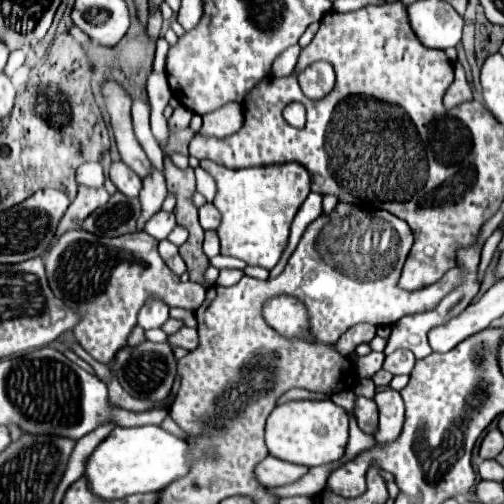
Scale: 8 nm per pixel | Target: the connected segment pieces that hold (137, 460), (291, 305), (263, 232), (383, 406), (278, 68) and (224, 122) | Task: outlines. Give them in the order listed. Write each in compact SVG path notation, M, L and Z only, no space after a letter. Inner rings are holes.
M116 426L112 434L98 444L86 464L86 478L90 480L90 490L104 498L124 498L130 494L160 492L164 486L184 478L192 468L188 444L160 426L138 426L122 428Z
M276 296L268 300L262 308L262 316L284 338L312 340L308 334L307 310L294 296Z
M200 160L200 166L212 174L218 184L214 206L222 214L222 222L216 230L220 236L220 254L272 270L286 248L290 224L310 194L308 170L298 162L234 170L210 160Z
M382 390L374 396L378 410L380 410L380 424L374 434L376 442L392 442L402 432L404 424L404 402L400 392L396 390Z
M292 46L288 48L284 54L280 54L276 60L274 60L274 66L272 66L272 76L288 76L292 74L296 62L298 62L298 56L300 56L300 46Z
M232 102L228 106L222 106L218 108L216 112L210 112L210 114L204 114L204 124L202 124L202 134L208 134L208 136L216 136L216 138L222 138L222 136L230 136L234 132L238 132L244 124L244 116L242 116L242 106Z

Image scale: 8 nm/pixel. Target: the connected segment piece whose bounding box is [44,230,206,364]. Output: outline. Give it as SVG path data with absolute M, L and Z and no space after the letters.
M68 230L64 232L54 246L44 254L44 266L48 284L56 298L60 298L70 310L76 310L80 316L80 322L74 326L74 338L76 342L98 362L110 364L120 348L128 344L128 336L136 326L136 318L140 308L150 300L156 298L168 306L178 306L184 310L196 310L204 302L204 286L194 282L180 282L180 276L176 276L160 258L158 254L158 240L148 236L146 232L134 232L124 234L118 238L104 238L96 236L86 230Z

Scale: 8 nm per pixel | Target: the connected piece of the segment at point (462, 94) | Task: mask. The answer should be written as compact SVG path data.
M460 62L454 64L454 72L456 72L456 78L454 78L452 86L448 88L448 92L446 92L446 96L443 98L444 106L448 110L454 108L456 104L472 100L472 90L466 76L464 76L464 68L462 68Z

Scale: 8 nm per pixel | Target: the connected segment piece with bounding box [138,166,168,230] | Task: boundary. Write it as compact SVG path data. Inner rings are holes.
M152 166L152 172L142 180L144 188L140 192L140 204L142 204L142 216L138 220L138 230L144 228L144 222L156 214L162 208L162 202L166 198L166 178L164 174Z

